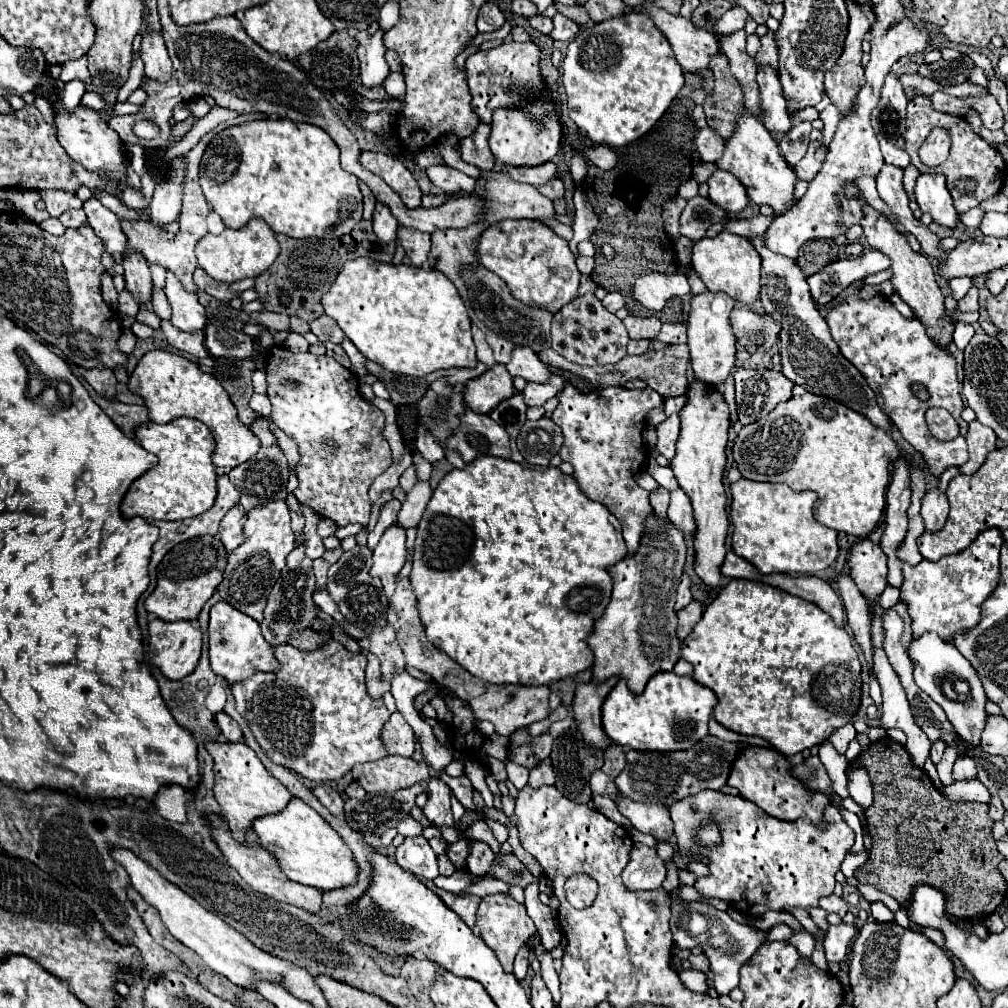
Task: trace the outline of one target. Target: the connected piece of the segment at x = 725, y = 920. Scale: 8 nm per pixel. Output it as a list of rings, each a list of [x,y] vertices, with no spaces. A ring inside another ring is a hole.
[[[673,902],[669,924],[671,924],[675,946],[681,946],[681,948],[701,946],[703,948],[715,972],[715,990],[719,994],[729,994],[733,988],[737,988],[739,968],[755,954],[755,950],[765,942],[765,936],[767,936],[767,932],[739,924],[727,912],[721,912],[713,906],[705,906],[699,902]]]

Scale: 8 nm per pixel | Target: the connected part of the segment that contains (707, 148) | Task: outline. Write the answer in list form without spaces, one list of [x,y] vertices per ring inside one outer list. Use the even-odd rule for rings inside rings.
[[[701,128],[695,138],[695,144],[703,162],[717,162],[719,156],[723,156],[725,138],[721,138],[713,128]]]

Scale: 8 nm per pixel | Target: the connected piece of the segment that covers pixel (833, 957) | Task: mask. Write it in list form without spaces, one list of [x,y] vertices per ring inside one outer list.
[[[839,924],[839,926],[829,926],[823,948],[825,948],[825,956],[827,962],[831,964],[841,964],[847,956],[847,948],[849,948],[849,940],[853,938],[855,928],[849,924]]]

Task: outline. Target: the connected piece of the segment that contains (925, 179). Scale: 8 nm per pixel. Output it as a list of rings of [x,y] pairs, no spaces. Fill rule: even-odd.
[[[919,174],[915,184],[915,198],[923,212],[929,212],[941,226],[953,228],[957,224],[957,212],[953,208],[951,194],[943,176],[939,174]]]

